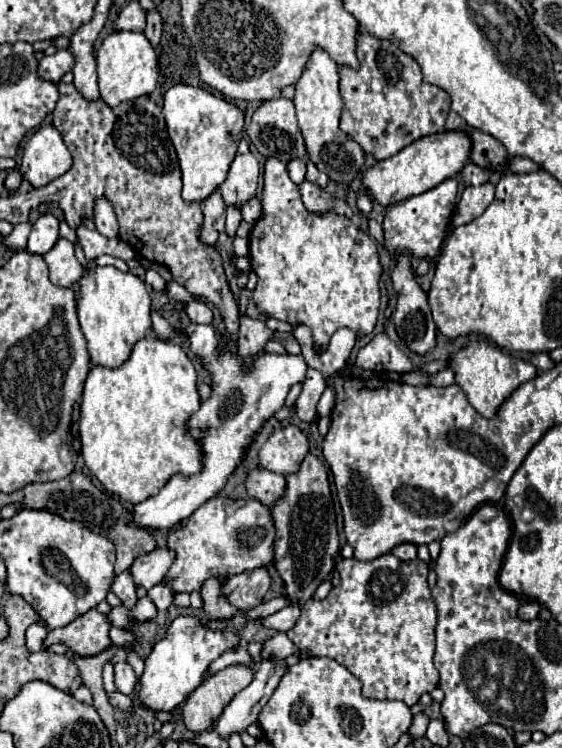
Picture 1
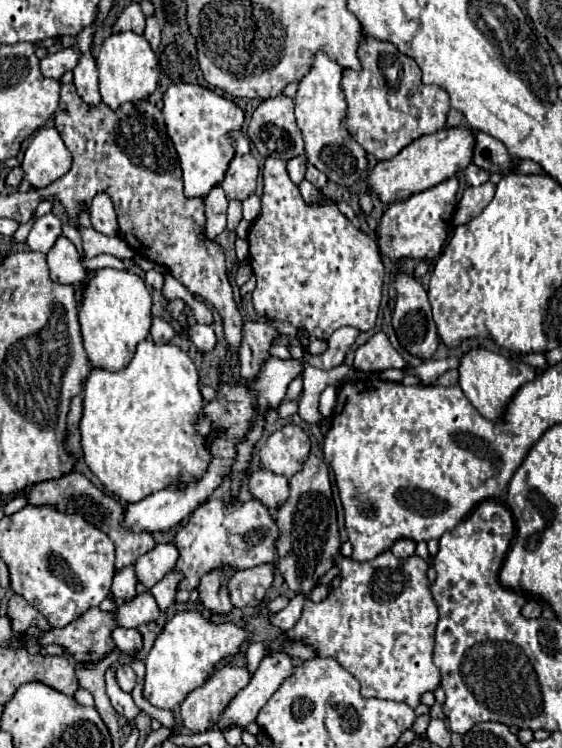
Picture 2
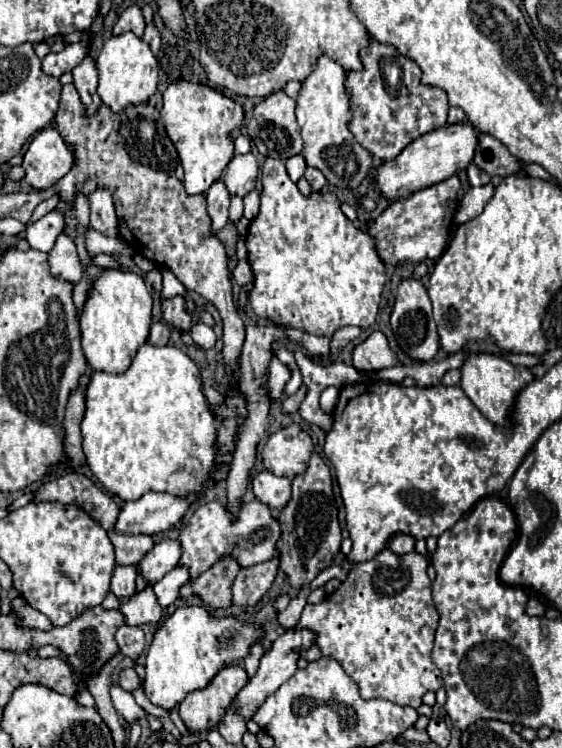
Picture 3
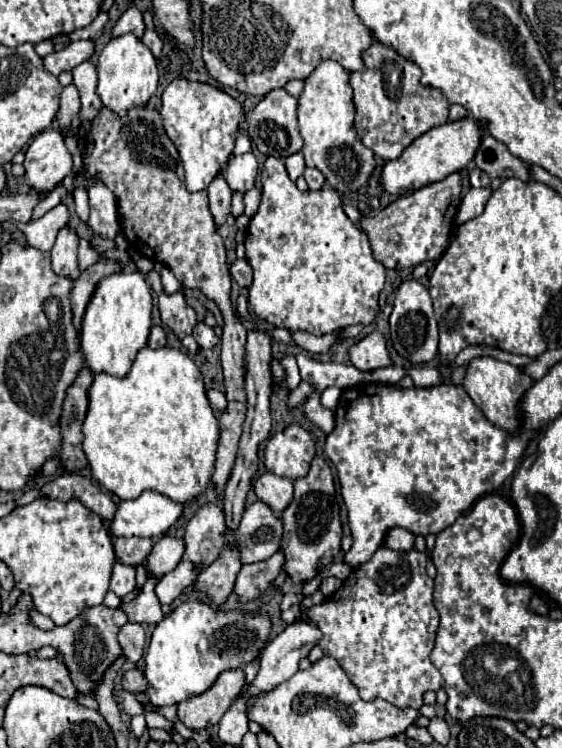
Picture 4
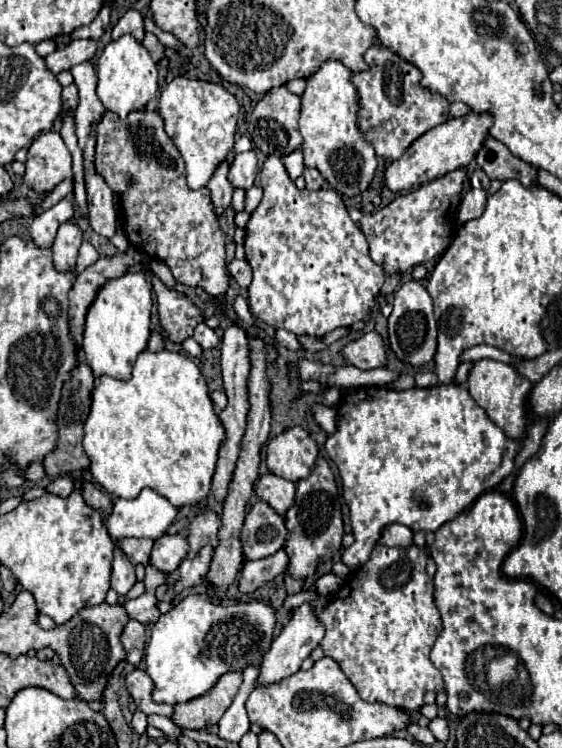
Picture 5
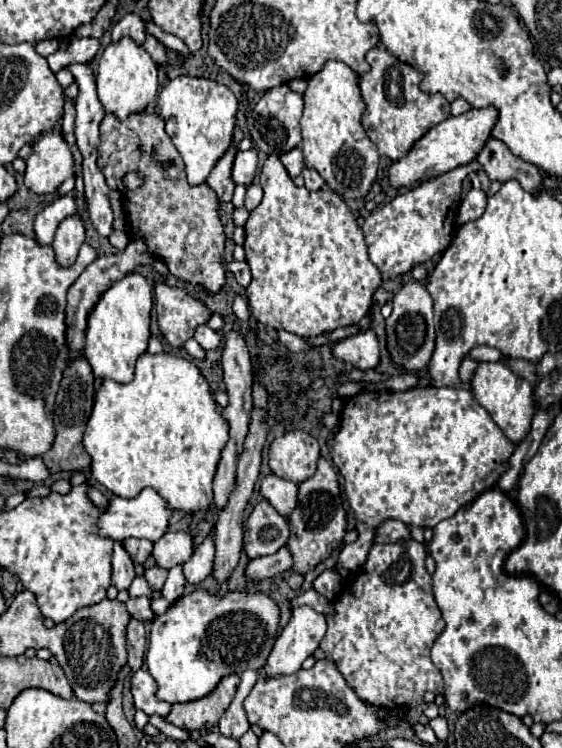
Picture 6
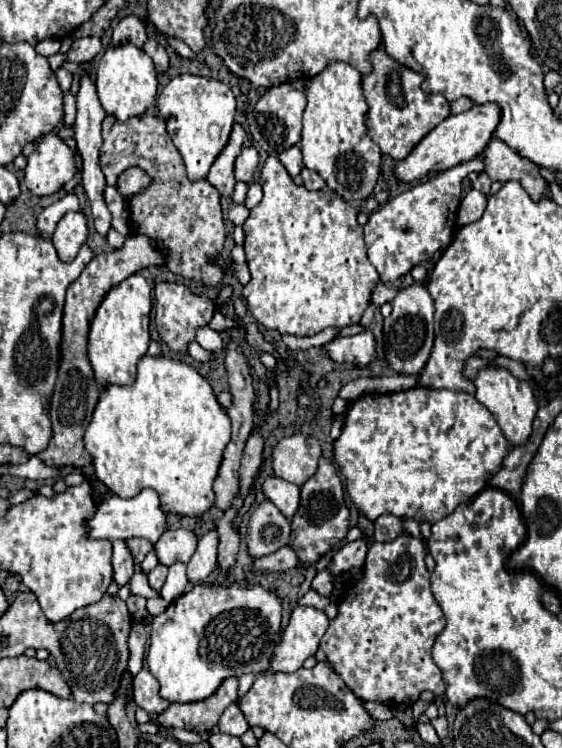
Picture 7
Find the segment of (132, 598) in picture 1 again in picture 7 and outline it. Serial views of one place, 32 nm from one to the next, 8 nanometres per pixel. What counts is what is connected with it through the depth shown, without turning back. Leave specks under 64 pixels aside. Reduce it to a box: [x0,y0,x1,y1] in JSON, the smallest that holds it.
[112,540,134,588]

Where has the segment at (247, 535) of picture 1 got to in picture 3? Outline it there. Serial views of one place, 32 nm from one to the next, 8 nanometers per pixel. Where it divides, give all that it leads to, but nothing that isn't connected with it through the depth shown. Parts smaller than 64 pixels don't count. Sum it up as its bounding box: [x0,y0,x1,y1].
[178,500,280,584]

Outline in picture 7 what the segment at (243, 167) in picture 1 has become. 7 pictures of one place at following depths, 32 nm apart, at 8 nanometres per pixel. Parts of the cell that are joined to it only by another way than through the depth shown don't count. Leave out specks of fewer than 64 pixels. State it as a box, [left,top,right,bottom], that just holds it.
[234,148,258,184]

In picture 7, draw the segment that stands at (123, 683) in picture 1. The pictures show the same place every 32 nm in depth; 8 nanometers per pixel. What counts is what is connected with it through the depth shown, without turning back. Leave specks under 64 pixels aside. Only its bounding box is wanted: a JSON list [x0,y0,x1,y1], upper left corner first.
[132,668,168,716]

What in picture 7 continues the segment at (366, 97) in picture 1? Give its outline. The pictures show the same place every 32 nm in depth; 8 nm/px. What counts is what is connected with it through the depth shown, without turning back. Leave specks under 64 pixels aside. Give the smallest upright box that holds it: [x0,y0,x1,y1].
[362,46,450,160]

